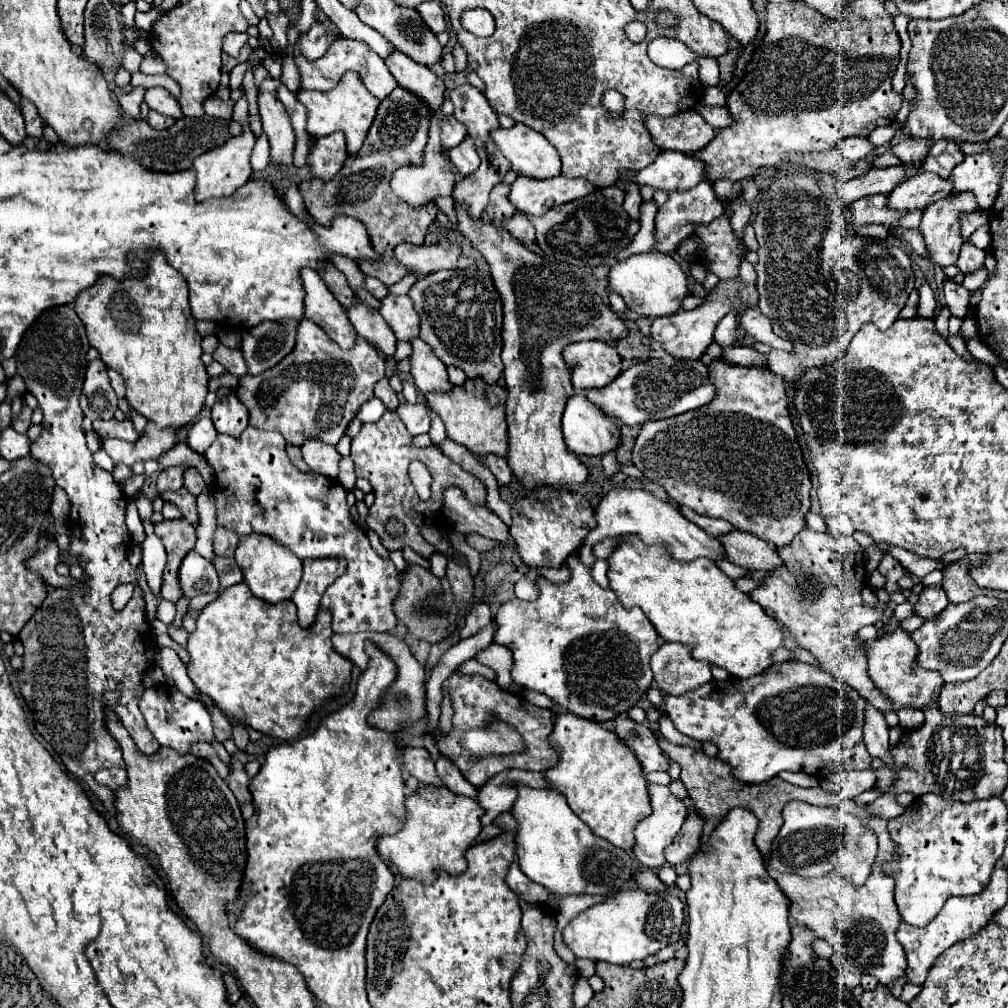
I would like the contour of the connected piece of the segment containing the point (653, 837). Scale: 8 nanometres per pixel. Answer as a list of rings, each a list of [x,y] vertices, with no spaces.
[[[649,783],[649,795],[651,795],[651,807],[653,807],[653,813],[643,819],[637,827],[635,827],[635,845],[633,845],[633,855],[649,869],[657,869],[661,865],[665,865],[665,847],[673,841],[673,837],[679,833],[685,821],[688,808],[683,800],[677,799],[669,787],[663,787],[663,785],[651,785]]]

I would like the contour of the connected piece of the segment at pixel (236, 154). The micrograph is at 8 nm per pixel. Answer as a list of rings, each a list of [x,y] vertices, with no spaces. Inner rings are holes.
[[[244,88],[243,95],[235,103],[232,120],[242,124],[243,133],[237,135],[237,137],[231,137],[225,145],[221,145],[217,149],[211,149],[211,151],[203,153],[201,157],[197,157],[193,161],[193,169],[197,171],[197,199],[199,201],[211,199],[211,197],[229,197],[229,195],[233,195],[239,187],[243,187],[249,181],[249,177],[253,173],[249,157],[251,157],[251,149],[255,145],[255,135],[249,129],[248,102]]]

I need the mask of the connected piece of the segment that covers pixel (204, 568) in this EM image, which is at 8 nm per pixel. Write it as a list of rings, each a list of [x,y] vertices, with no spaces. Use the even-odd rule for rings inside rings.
[[[189,551],[181,565],[181,589],[185,597],[195,597],[203,593],[219,593],[219,577],[211,561],[201,557],[197,551]]]

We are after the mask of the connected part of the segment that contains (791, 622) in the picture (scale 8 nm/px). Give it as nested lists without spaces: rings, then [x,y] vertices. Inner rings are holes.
[[[805,527],[803,531],[799,531],[795,535],[795,539],[791,541],[791,545],[781,547],[779,549],[781,559],[785,561],[785,565],[781,567],[781,571],[773,571],[771,577],[765,577],[763,585],[757,587],[751,593],[751,599],[755,603],[759,603],[765,609],[771,609],[775,613],[775,619],[787,627],[787,631],[791,633],[793,641],[807,649],[821,665],[823,671],[831,673],[833,677],[837,677],[839,681],[845,681],[849,687],[853,687],[863,699],[867,699],[871,705],[875,705],[875,709],[879,709],[881,713],[893,711],[893,703],[873,685],[873,681],[867,675],[867,657],[865,657],[865,643],[857,639],[857,631],[865,625],[871,625],[875,621],[881,619],[883,611],[879,609],[867,609],[863,607],[861,601],[861,589],[865,587],[865,563],[863,563],[863,547],[859,543],[853,541],[851,553],[839,557],[837,553],[837,545],[835,539],[829,533],[817,533],[809,527]]]

